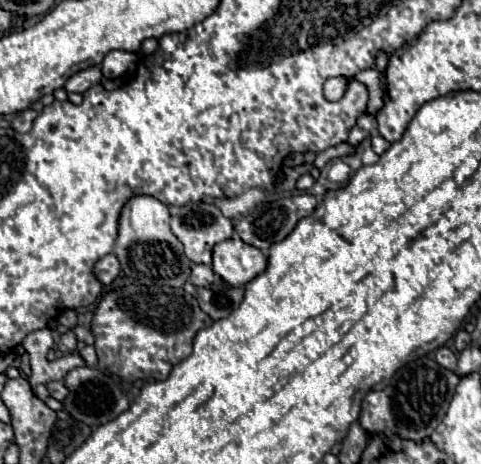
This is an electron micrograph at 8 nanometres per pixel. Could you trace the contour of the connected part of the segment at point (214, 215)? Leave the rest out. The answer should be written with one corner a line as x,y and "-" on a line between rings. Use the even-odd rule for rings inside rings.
193,202
181,206
171,216
171,230
185,246
189,260
211,266
213,246
235,234
229,218
207,202

